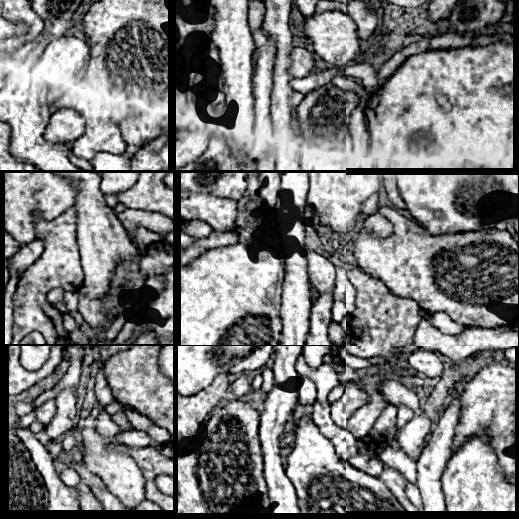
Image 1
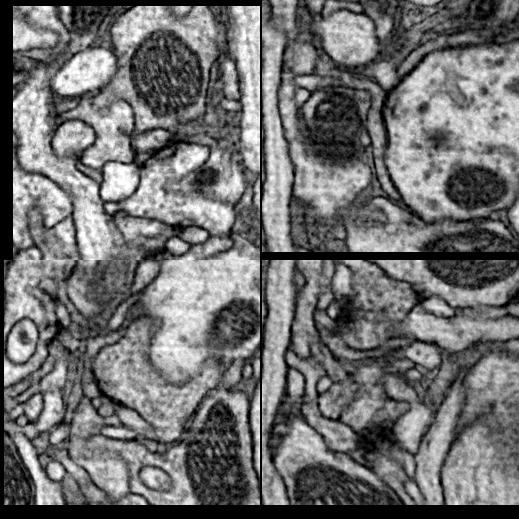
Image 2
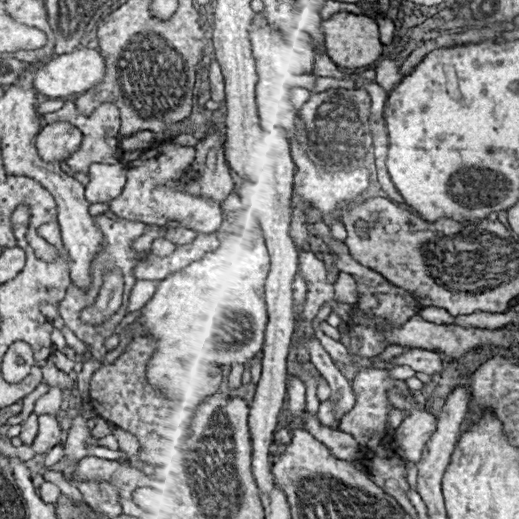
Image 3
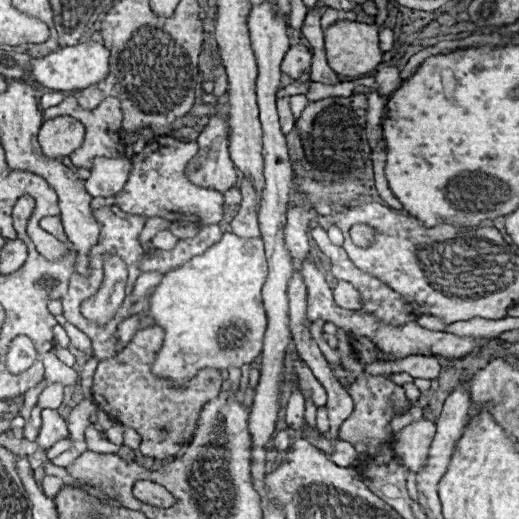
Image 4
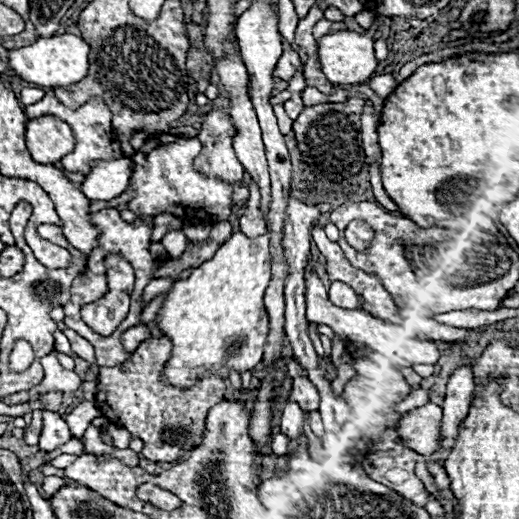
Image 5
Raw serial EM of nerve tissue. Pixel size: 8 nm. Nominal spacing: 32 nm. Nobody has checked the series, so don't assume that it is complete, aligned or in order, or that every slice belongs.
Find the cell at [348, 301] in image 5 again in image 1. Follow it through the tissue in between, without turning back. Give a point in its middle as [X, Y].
[346, 302]

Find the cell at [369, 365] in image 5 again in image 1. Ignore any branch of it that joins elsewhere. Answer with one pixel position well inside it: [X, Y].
[425, 362]

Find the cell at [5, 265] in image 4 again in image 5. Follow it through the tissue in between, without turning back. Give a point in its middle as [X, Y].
[10, 261]

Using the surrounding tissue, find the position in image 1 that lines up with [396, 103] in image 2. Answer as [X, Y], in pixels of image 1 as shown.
[379, 104]

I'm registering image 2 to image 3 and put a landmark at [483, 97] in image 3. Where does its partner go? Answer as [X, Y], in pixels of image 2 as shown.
[483, 96]

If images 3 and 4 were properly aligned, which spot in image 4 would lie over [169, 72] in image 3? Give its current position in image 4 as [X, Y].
[171, 65]

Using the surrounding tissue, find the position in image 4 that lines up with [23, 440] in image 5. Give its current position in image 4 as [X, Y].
[23, 438]

